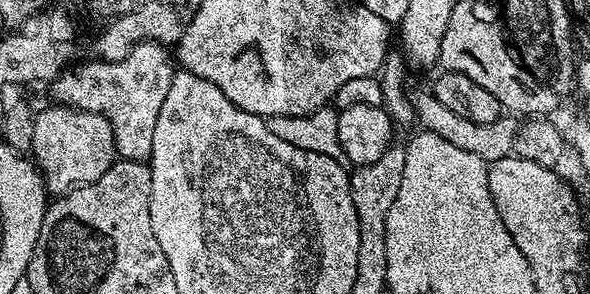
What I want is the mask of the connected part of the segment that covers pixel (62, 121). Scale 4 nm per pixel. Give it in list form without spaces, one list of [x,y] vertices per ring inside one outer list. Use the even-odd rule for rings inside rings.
[[[51,103],[48,109],[39,109],[35,115],[33,123],[33,143],[29,150],[38,170],[43,175],[43,183],[47,187],[48,194],[62,195],[85,187],[89,183],[97,183],[105,171],[115,160],[115,140],[113,139],[113,127],[101,115],[81,111],[80,109],[70,109],[67,105]]]

